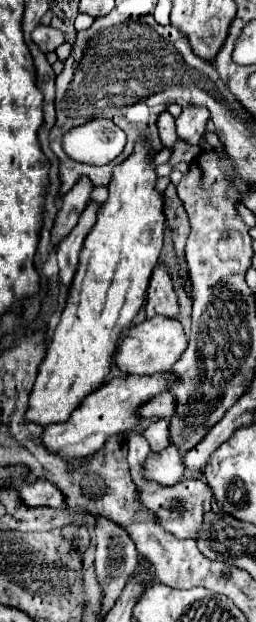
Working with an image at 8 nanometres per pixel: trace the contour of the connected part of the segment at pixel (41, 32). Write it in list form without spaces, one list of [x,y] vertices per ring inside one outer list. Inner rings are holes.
[[[37,25],[35,31],[31,33],[31,39],[33,43],[43,51],[43,53],[51,53],[55,51],[61,43],[63,43],[63,35],[59,29],[55,27],[45,27],[45,25]]]

